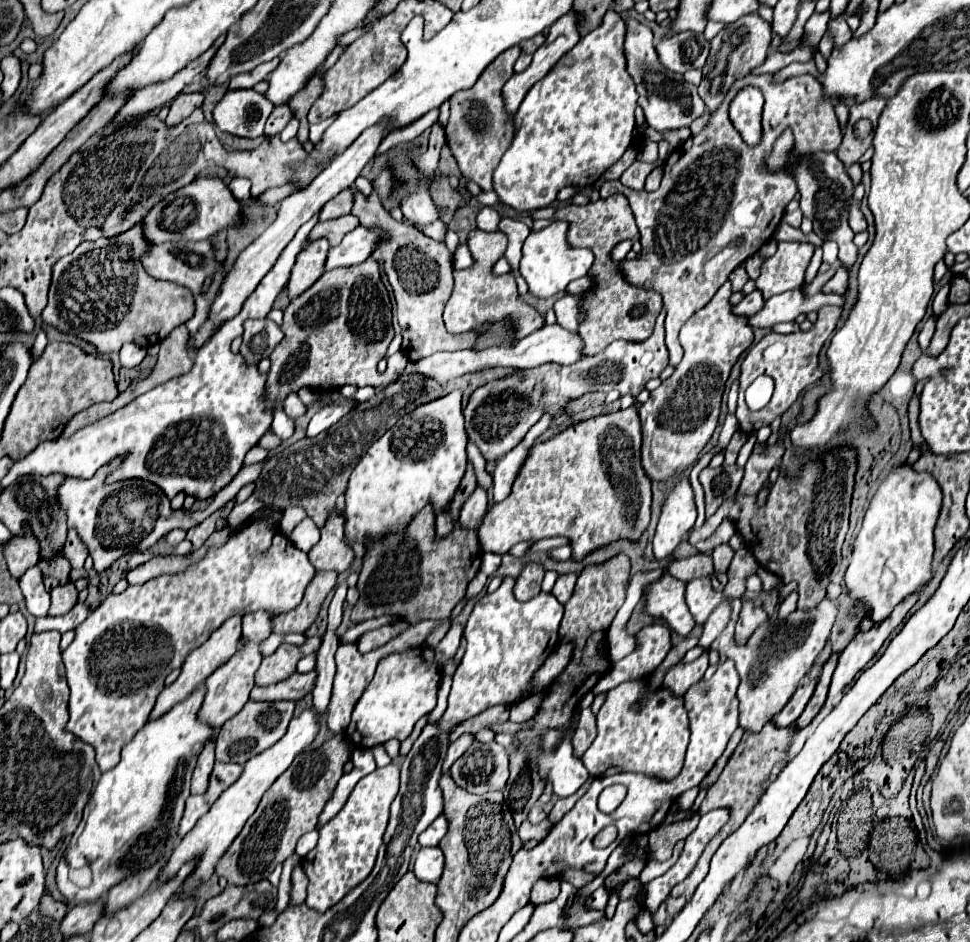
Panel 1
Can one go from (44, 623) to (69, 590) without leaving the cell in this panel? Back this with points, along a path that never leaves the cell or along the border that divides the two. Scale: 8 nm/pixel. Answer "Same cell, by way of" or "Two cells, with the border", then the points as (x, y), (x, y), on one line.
Two cells, with the border (47, 616), (59, 616), (61, 613), (70, 611), (70, 609), (72, 609), (72, 607), (74, 607), (74, 605), (78, 603)

